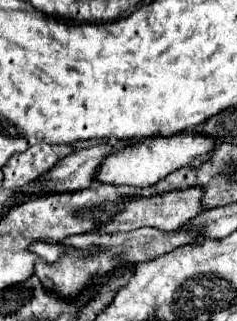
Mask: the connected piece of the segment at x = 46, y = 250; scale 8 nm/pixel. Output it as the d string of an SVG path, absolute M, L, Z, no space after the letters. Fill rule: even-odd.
M41 241L31 243L29 249L31 249L33 253L37 253L37 255L39 255L43 261L47 261L47 263L57 261L57 259L63 255L63 251L67 251L67 247L61 245L61 243L41 243Z

